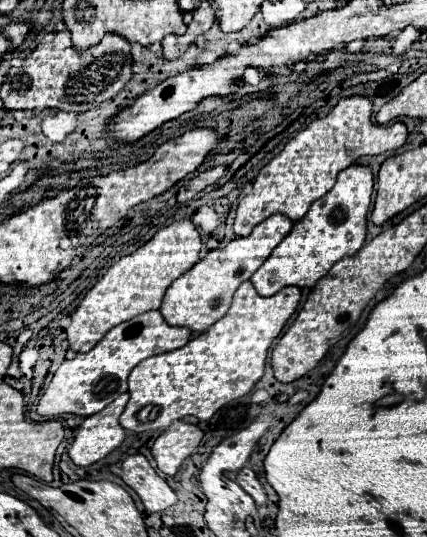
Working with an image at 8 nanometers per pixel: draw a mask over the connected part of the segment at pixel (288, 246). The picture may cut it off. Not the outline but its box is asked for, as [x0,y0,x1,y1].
[250,164,374,296]

